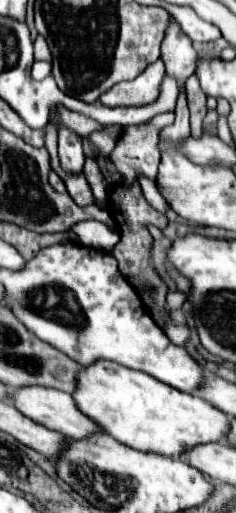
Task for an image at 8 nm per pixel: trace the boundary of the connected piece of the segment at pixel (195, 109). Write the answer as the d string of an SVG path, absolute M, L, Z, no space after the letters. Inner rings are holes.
M196 73L188 77L186 95L188 95L192 137L198 139L198 135L202 133L202 121L204 121L204 117L206 117L206 95L204 95L202 89L200 89L200 83L198 83L198 79L196 79Z

